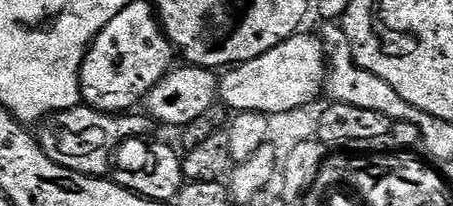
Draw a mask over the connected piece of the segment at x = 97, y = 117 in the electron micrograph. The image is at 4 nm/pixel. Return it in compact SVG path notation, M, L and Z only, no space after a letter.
M81 105L48 116L39 124L38 138L40 148L46 153L46 157L50 157L50 161L74 173L104 177L113 170L116 150L127 139L147 136L151 127L154 127L153 120L144 113L108 115L105 111L95 111L93 107Z

